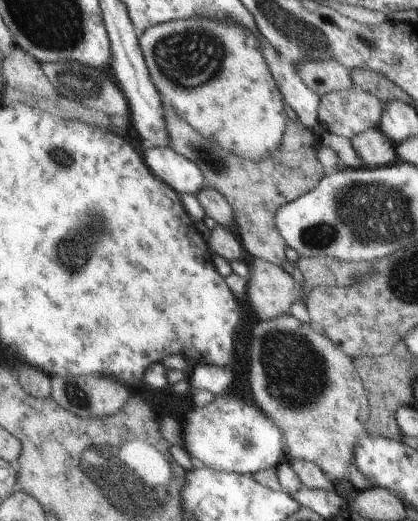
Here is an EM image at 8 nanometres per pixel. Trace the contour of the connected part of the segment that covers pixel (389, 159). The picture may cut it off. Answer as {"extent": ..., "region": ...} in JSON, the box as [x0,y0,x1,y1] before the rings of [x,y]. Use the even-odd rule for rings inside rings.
{"extent":[352,128,397,168],"region":[[[371,128],[352,138],[354,151],[364,168],[389,167],[397,163],[395,146],[379,128]]]}

